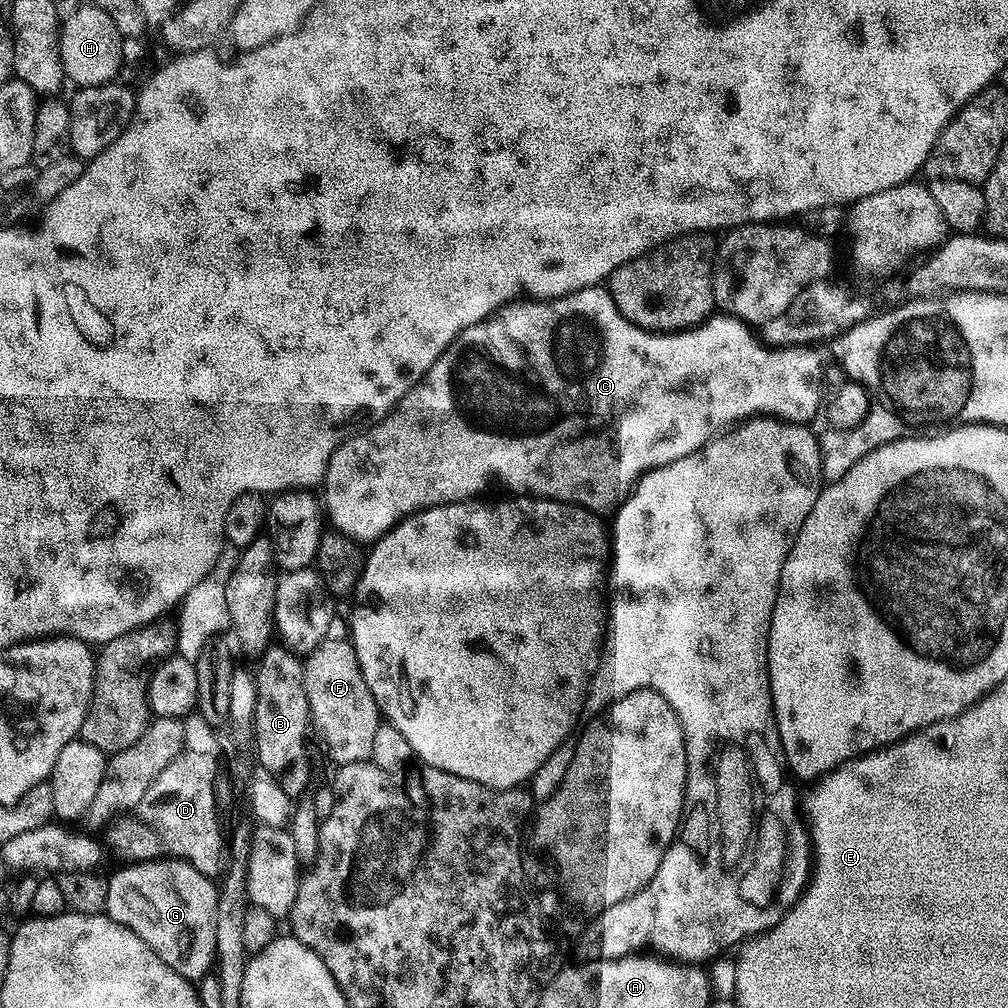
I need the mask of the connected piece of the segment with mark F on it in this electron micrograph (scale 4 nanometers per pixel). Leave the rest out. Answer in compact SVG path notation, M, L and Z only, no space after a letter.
M325 638L313 652L303 657L304 686L310 716L317 726L324 744L328 747L328 756L333 765L371 760L374 750L374 734L382 723L380 708L362 678L360 663L351 639L332 640Z

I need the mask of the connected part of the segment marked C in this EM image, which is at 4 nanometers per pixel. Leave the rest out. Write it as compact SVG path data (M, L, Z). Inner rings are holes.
M600 286L579 288L569 296L557 296L551 300L520 298L504 305L482 322L462 330L462 334L458 334L446 346L434 366L430 366L428 373L400 399L400 403L383 420L357 431L336 445L322 481L322 504L326 516L328 514L332 519L331 527L337 532L345 532L351 540L357 542L379 540L398 521L422 508L471 500L477 494L484 494L492 484L492 476L502 487L509 488L509 493L512 494L531 494L537 498L579 504L581 508L589 510L611 509L644 473L694 454L713 436L723 433L737 422L767 415L788 423L809 423L808 420L818 408L822 376L822 358L816 350L812 346L769 348L749 325L737 316L727 314L713 314L704 323L679 332L650 332L630 323L618 310L611 294Z

